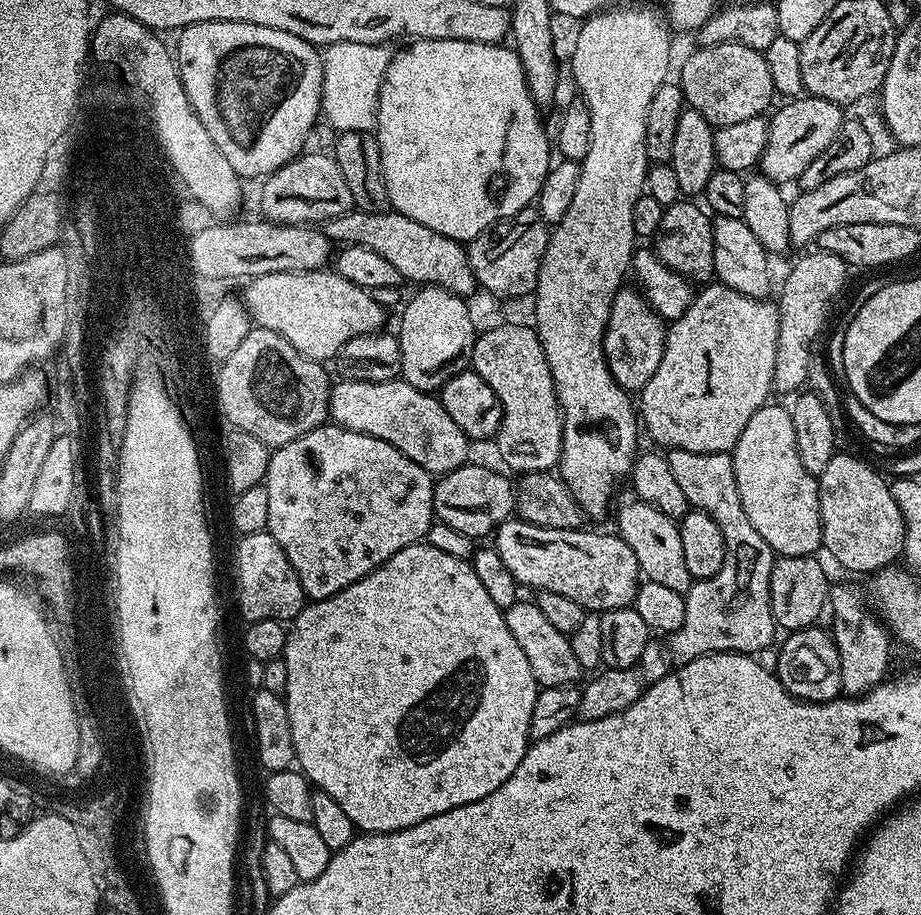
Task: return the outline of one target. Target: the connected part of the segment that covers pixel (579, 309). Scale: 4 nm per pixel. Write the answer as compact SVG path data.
M609 8L606 12L587 17L579 25L580 33L572 48L572 76L580 87L579 95L589 108L589 153L580 164L574 202L570 202L570 210L566 210L560 223L551 229L534 293L534 327L554 378L562 417L558 475L575 500L576 507L588 518L604 516L607 512L609 515L618 492L616 479L631 473L632 461L638 455L638 412L633 397L625 388L618 386L610 374L604 357L604 331L614 298L625 287L624 275L629 275L634 245L638 240L632 225L634 202L645 195L645 180L650 167L646 114L654 94L658 94L658 90L669 79L668 67L672 64L673 33L665 17L657 9L656 12L652 8Z

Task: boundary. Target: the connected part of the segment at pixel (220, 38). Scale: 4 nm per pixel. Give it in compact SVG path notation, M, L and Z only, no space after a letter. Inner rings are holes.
M208 20L179 29L180 41L174 44L174 59L180 69L180 81L192 108L199 114L206 134L222 150L222 158L234 166L241 178L272 175L305 151L304 143L321 119L320 99L324 77L324 57L315 44L306 42L286 30L236 23L233 20Z

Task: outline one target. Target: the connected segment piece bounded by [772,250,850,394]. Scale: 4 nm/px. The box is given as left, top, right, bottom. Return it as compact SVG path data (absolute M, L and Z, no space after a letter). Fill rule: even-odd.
M813 250L804 256L788 272L784 280L784 293L778 299L780 325L778 326L778 346L774 358L774 378L772 387L777 393L796 394L808 383L810 370L810 342L814 336L825 331L824 315L832 304L832 299L844 288L844 279L850 269L842 258L829 252Z

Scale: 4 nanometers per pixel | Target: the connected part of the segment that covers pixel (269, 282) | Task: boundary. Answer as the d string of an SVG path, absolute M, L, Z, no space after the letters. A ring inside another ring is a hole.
M335 270L262 274L251 277L247 284L242 299L249 317L259 327L282 334L294 350L312 360L328 362L350 338L385 327L386 310L374 302L371 291L342 278Z

